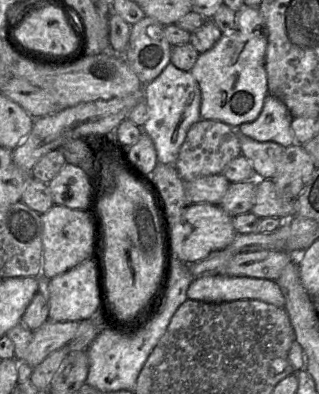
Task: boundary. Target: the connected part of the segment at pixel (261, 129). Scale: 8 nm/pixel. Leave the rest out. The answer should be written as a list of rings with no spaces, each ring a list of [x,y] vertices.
[[[268,94],[260,115],[252,122],[241,124],[238,130],[256,141],[276,142],[287,148],[297,143],[291,128],[292,119],[285,104]]]

